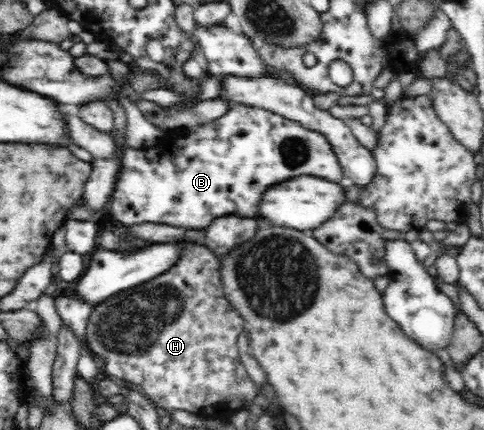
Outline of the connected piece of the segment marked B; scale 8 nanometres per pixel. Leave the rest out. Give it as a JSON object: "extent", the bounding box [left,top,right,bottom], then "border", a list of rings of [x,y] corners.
{"extent":[107,103,346,230],"border":[[[244,103],[232,106],[232,108],[226,110],[221,117],[214,118],[214,120],[210,121],[210,124],[198,124],[198,128],[196,128],[194,132],[188,132],[188,134],[186,134],[186,146],[184,146],[184,148],[178,148],[178,150],[174,152],[174,168],[172,168],[172,154],[166,154],[164,152],[164,156],[151,156],[150,158],[146,158],[142,150],[125,147],[122,149],[120,163],[121,166],[119,167],[118,174],[116,174],[113,194],[110,202],[108,202],[107,214],[111,216],[113,220],[125,226],[139,225],[142,223],[168,223],[170,226],[184,227],[184,229],[206,230],[214,218],[223,217],[226,214],[234,213],[242,218],[256,217],[262,196],[274,186],[274,184],[289,181],[298,175],[318,175],[318,178],[325,178],[328,179],[328,181],[334,181],[340,184],[346,183],[342,167],[334,154],[333,146],[331,146],[325,135],[318,133],[318,130],[306,129],[306,126],[300,125],[298,121],[292,121],[292,119],[282,117],[282,115],[278,115],[278,113],[272,113],[272,111],[260,109],[260,107],[244,105]]]}

